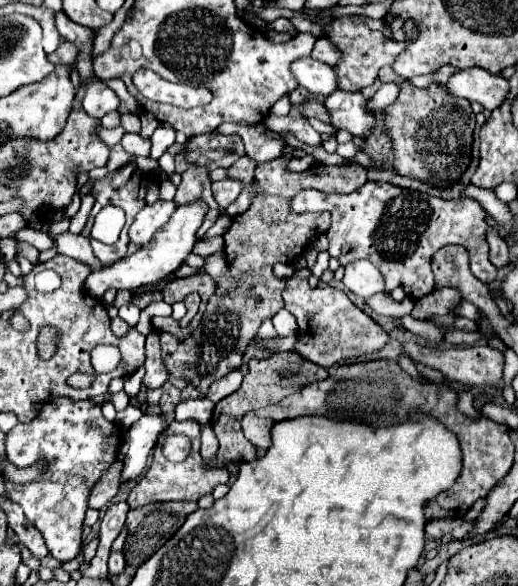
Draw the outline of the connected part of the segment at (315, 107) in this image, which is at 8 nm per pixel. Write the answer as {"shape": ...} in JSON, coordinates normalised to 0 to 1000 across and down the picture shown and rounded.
{"shape":[[[595,172],[595,176],[587,176],[583,193],[587,193],[591,200],[610,200],[610,203],[618,203],[618,206],[637,210],[637,189],[629,189],[629,179],[618,176],[618,172]]]}

